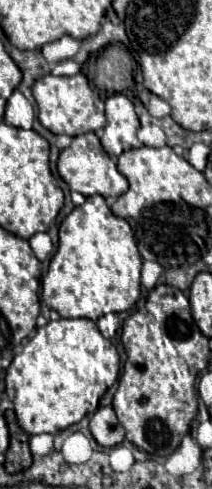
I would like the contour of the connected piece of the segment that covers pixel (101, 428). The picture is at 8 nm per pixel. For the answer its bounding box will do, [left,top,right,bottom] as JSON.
[89,406,125,448]

